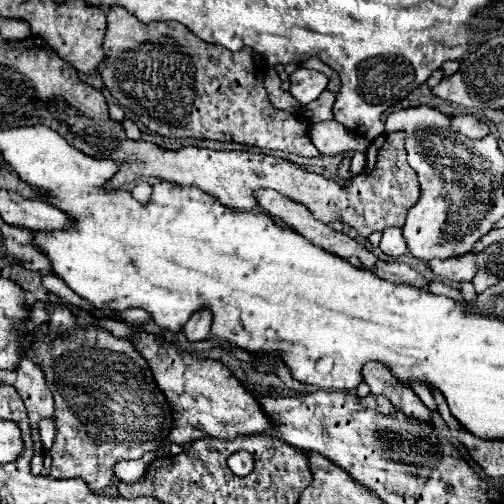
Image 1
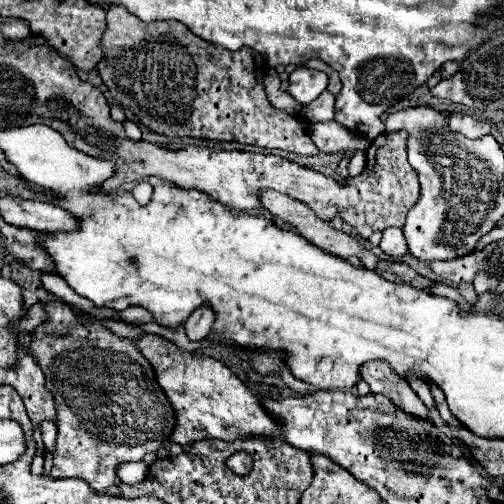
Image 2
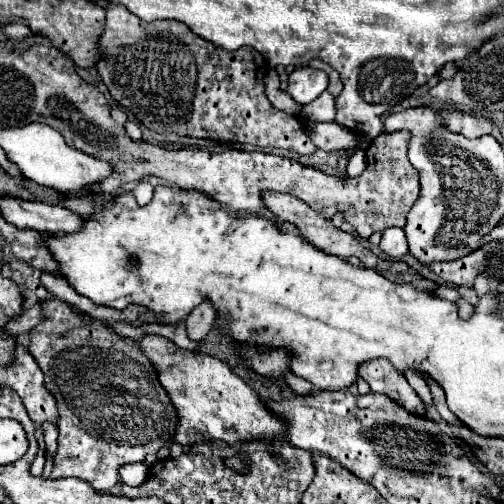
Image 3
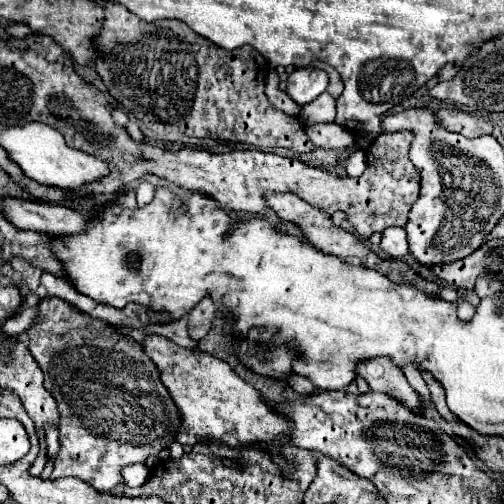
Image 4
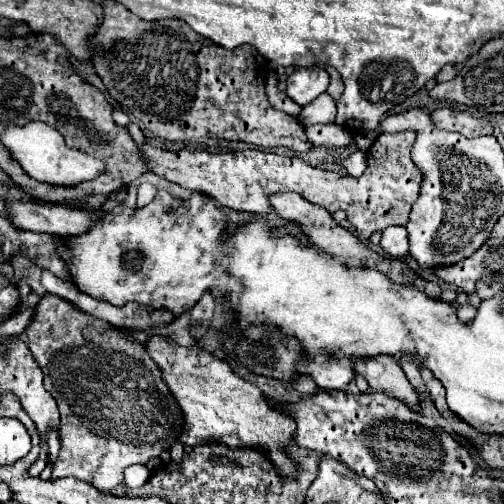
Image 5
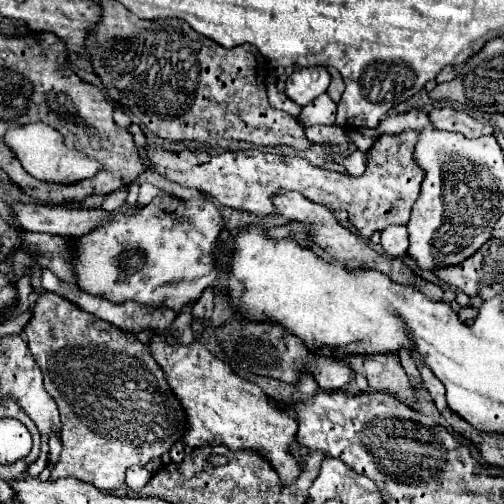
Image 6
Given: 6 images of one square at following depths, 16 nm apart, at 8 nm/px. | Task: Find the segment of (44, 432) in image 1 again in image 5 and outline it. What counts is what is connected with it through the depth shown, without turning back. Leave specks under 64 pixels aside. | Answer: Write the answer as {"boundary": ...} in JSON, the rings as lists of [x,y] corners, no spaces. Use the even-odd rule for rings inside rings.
{"boundary":[[[48,430],[46,442],[48,442],[48,458],[50,458],[52,462],[56,462],[58,452],[60,452],[60,440],[58,440],[58,432],[56,432],[56,430]]]}

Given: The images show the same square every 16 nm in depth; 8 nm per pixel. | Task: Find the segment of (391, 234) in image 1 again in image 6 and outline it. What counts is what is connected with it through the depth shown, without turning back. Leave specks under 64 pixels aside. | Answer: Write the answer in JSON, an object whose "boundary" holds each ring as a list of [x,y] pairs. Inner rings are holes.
{"boundary":[[[388,226],[382,230],[382,248],[394,258],[402,258],[408,252],[408,234],[404,226]]]}

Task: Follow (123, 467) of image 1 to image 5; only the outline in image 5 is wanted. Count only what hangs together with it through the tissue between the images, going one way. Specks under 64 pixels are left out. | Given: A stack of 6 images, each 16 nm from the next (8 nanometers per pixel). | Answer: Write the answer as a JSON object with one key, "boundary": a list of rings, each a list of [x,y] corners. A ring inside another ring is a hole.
{"boundary":[[[136,464],[136,466],[128,466],[124,470],[124,484],[130,486],[130,488],[138,488],[142,486],[146,480],[150,478],[150,470],[142,464]]]}

